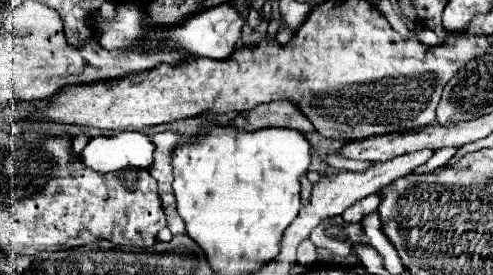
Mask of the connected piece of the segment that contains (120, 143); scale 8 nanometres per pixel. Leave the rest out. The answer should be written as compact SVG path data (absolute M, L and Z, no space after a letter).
M119 132L111 138L93 138L79 154L81 162L95 172L115 172L127 166L151 168L155 146L141 132Z

